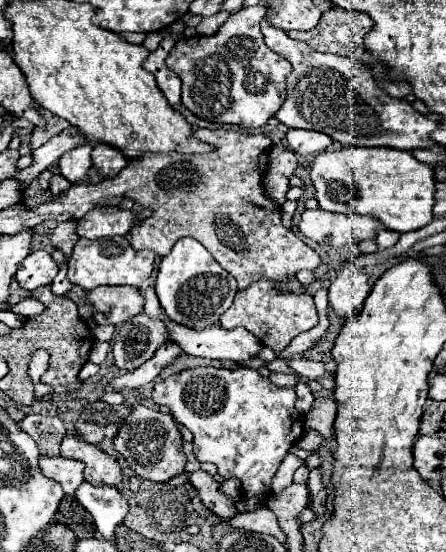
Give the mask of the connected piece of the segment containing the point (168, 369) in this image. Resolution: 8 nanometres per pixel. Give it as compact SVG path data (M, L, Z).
M182 354L180 358L176 358L172 364L168 364L168 366L164 366L164 370L160 372L160 380L164 380L164 378L168 378L168 376L172 376L172 374L178 374L178 372L182 372L182 370L186 370L186 368L194 368L194 366L222 366L222 362L218 362L218 360L208 360L208 358L192 358L192 356L186 356L186 354Z

